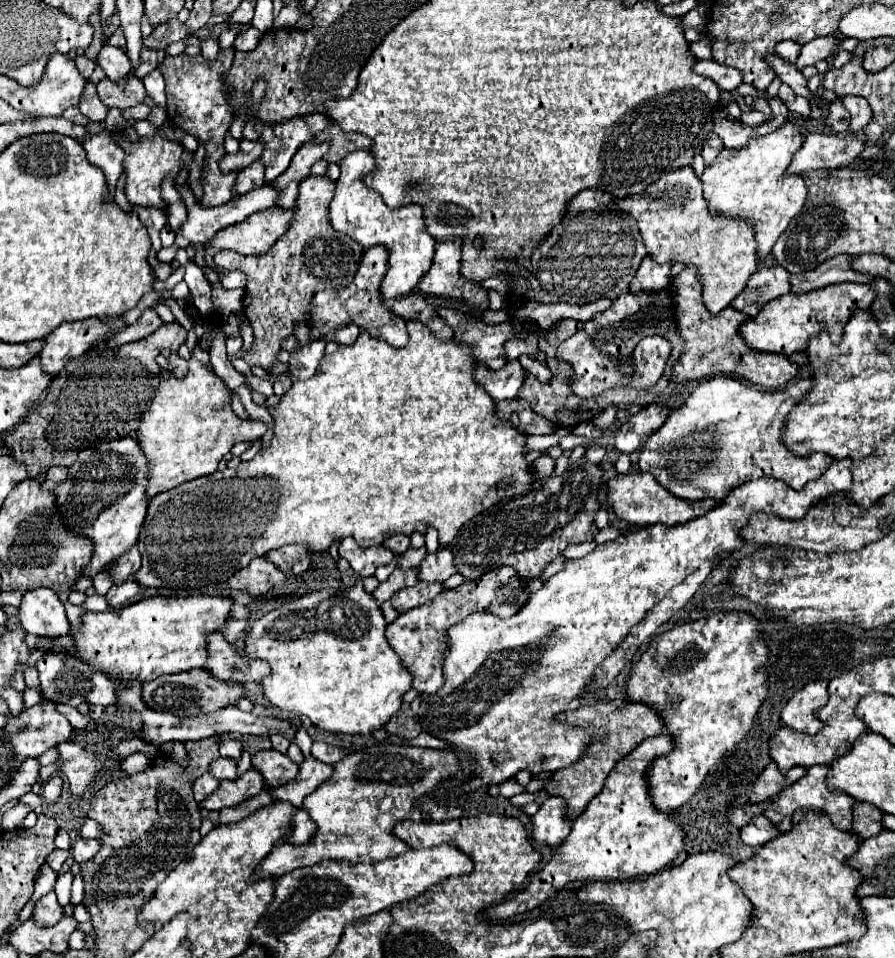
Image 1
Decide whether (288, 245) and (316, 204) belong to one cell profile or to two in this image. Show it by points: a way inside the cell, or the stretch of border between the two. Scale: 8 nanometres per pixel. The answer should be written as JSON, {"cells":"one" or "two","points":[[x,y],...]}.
{"cells":"one","points":[[296,242]]}

